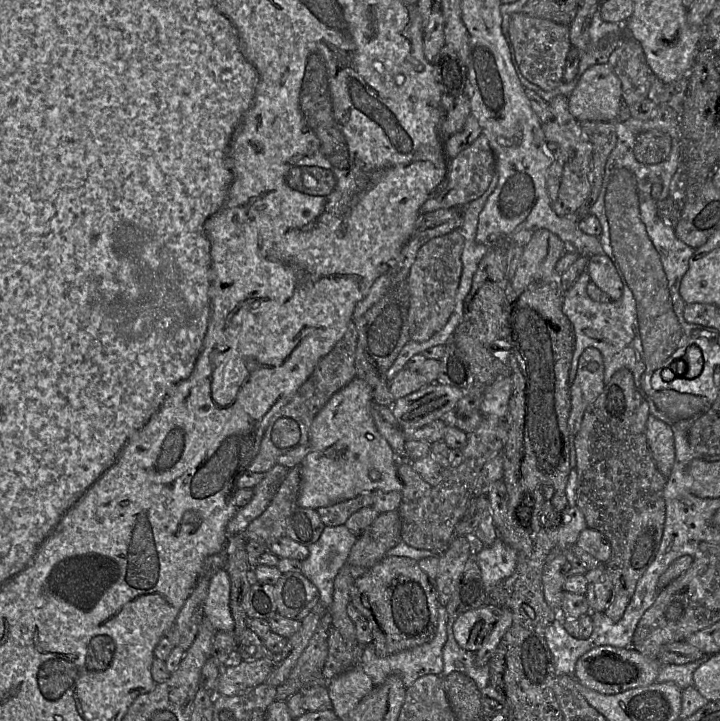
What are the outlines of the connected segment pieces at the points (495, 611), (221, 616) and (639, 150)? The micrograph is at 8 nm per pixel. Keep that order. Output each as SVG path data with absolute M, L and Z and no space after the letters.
M490 604L461 614L453 624L457 643L464 650L476 652L501 616L502 608Z
M225 569L216 571L204 601L203 614L216 631L233 632L234 620L230 610L231 583Z
M649 130L636 137L634 155L640 163L654 165L665 161L670 155L671 148L672 139L668 134Z

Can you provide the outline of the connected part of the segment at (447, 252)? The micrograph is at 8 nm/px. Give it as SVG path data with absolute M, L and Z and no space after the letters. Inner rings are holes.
M459 229L434 237L422 245L416 255L406 281L409 287L408 313L410 340L425 342L448 322L454 308L460 282L464 237Z

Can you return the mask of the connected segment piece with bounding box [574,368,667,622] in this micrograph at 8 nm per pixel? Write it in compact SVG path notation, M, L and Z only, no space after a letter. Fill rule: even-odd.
M623 368L612 376L602 393L587 407L580 429L574 438L577 470L576 506L582 512L587 528L602 533L611 545L610 558L603 565L612 582L613 597L604 613L614 622L622 618L637 581L658 552L663 535L666 515L663 490L667 478L658 470L648 445L646 424L649 415L649 403L636 388L632 372Z

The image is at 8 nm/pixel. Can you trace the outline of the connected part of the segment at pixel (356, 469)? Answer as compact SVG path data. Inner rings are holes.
M355 377L333 394L319 411L310 427L311 452L299 465L302 479L298 507L316 510L364 493L402 491L403 484L397 473L400 458L376 428L374 406L370 386L363 379ZM371 470L378 470L381 478L372 481L369 476Z

